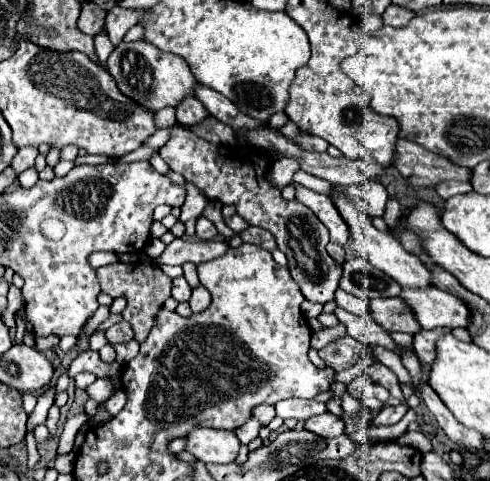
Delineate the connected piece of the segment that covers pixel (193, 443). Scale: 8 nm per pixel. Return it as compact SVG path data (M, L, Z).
M195 428L187 436L189 444L187 450L201 462L217 462L227 464L233 462L241 442L237 440L235 432L229 430L213 430L213 428Z

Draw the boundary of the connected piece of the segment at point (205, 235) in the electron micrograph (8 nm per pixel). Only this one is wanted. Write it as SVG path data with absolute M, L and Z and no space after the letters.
M201 216L197 220L197 238L199 240L211 240L213 236L217 236L217 228L213 226L211 220L207 220L205 216Z

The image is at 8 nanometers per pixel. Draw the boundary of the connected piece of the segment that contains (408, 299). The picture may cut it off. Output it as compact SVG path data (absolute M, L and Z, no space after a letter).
M429 286L423 290L403 288L399 298L415 312L415 320L423 330L431 328L459 328L469 324L469 308L457 296Z

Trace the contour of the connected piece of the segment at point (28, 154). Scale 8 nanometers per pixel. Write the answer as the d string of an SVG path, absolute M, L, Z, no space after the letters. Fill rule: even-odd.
M19 148L17 156L13 158L11 168L13 168L17 174L21 174L23 170L27 170L27 168L31 168L31 166L35 164L35 156L37 156L37 154L39 154L37 148Z

